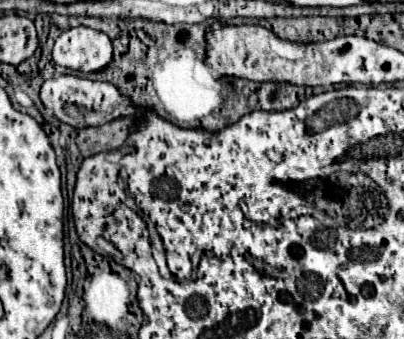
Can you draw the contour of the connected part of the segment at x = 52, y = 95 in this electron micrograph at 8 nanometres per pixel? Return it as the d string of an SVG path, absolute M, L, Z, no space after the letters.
M60 75L60 77L44 81L40 99L46 109L52 109L60 121L64 121L72 127L104 125L104 123L114 121L116 117L124 117L124 115L138 117L138 111L126 101L126 97L122 97L118 93L118 89L114 89L114 85L104 83L104 81L90 81L90 79L82 79L82 77L74 77L74 75Z

